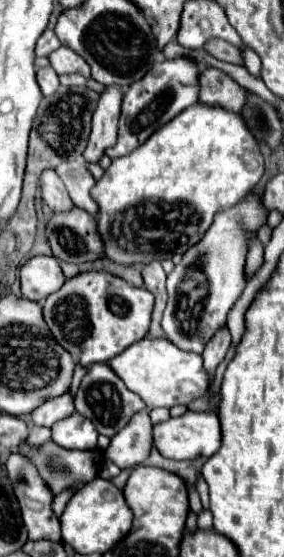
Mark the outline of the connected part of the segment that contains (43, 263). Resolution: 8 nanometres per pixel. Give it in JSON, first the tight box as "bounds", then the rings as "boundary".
{"bounds":[20,255,66,303],"boundary":[[[36,255],[22,267],[20,281],[22,281],[22,295],[30,301],[42,303],[48,295],[52,295],[64,285],[66,277],[56,257]]]}

